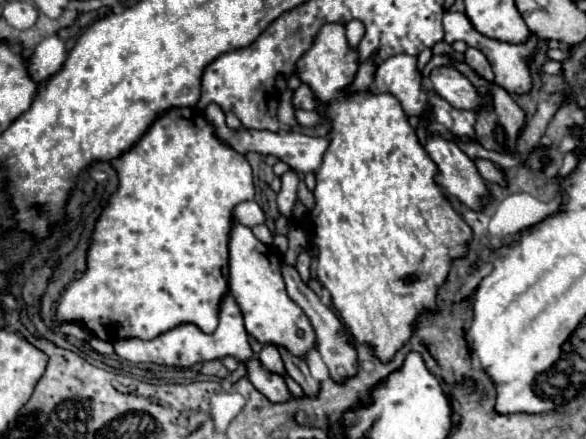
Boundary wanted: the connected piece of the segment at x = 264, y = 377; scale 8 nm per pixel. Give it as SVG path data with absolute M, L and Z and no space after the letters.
M255 358L247 362L247 372L249 372L249 380L251 384L263 394L267 396L271 402L281 404L281 402L289 402L293 396L285 384L285 380L273 372L269 372L267 368L263 368L263 364Z

